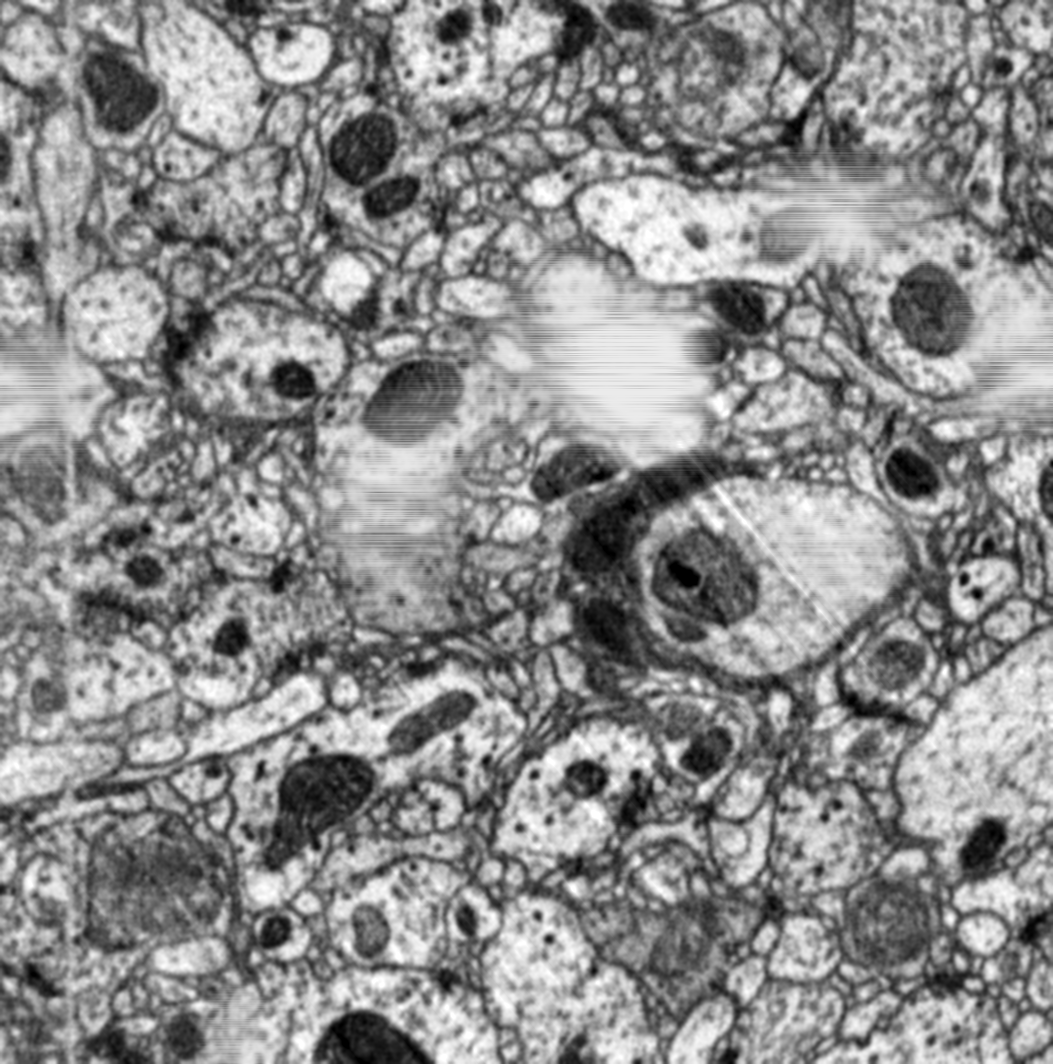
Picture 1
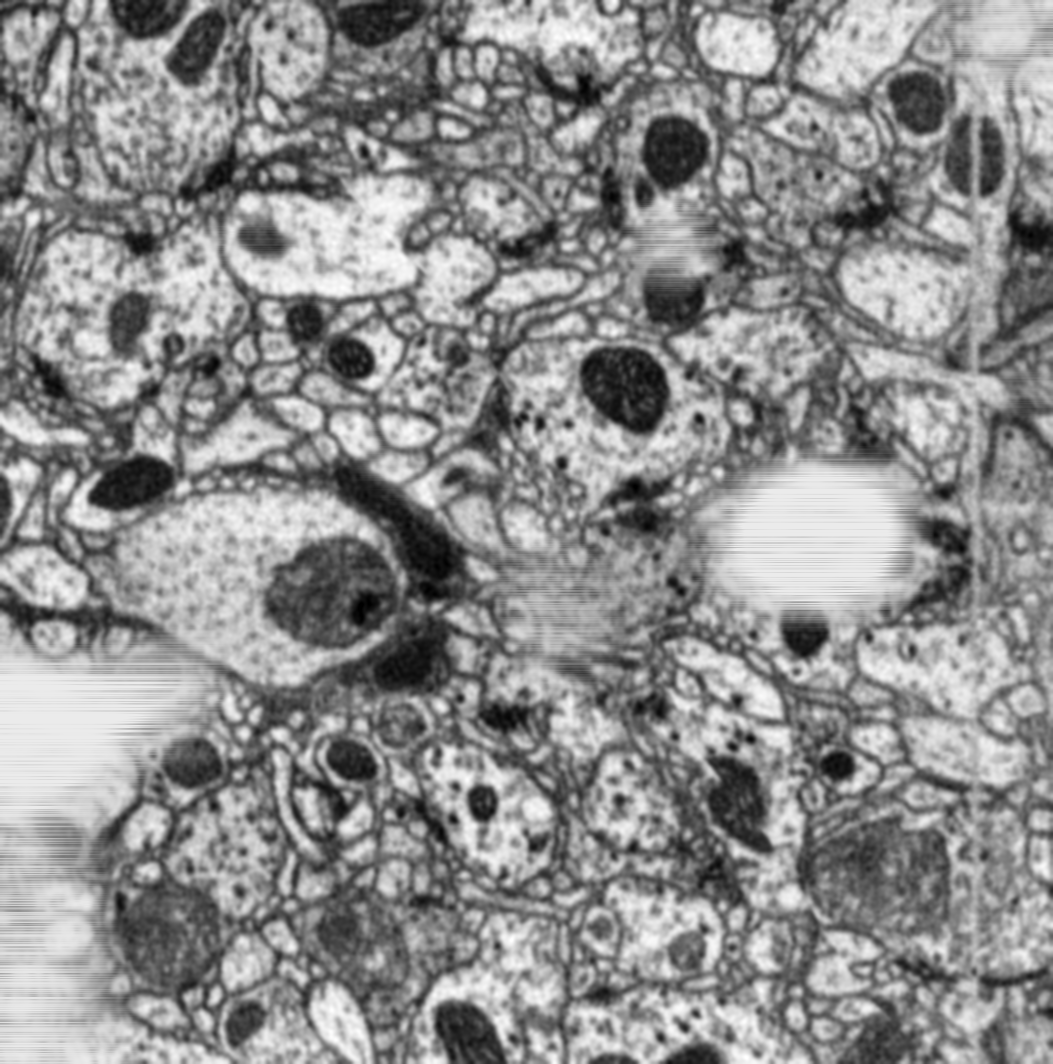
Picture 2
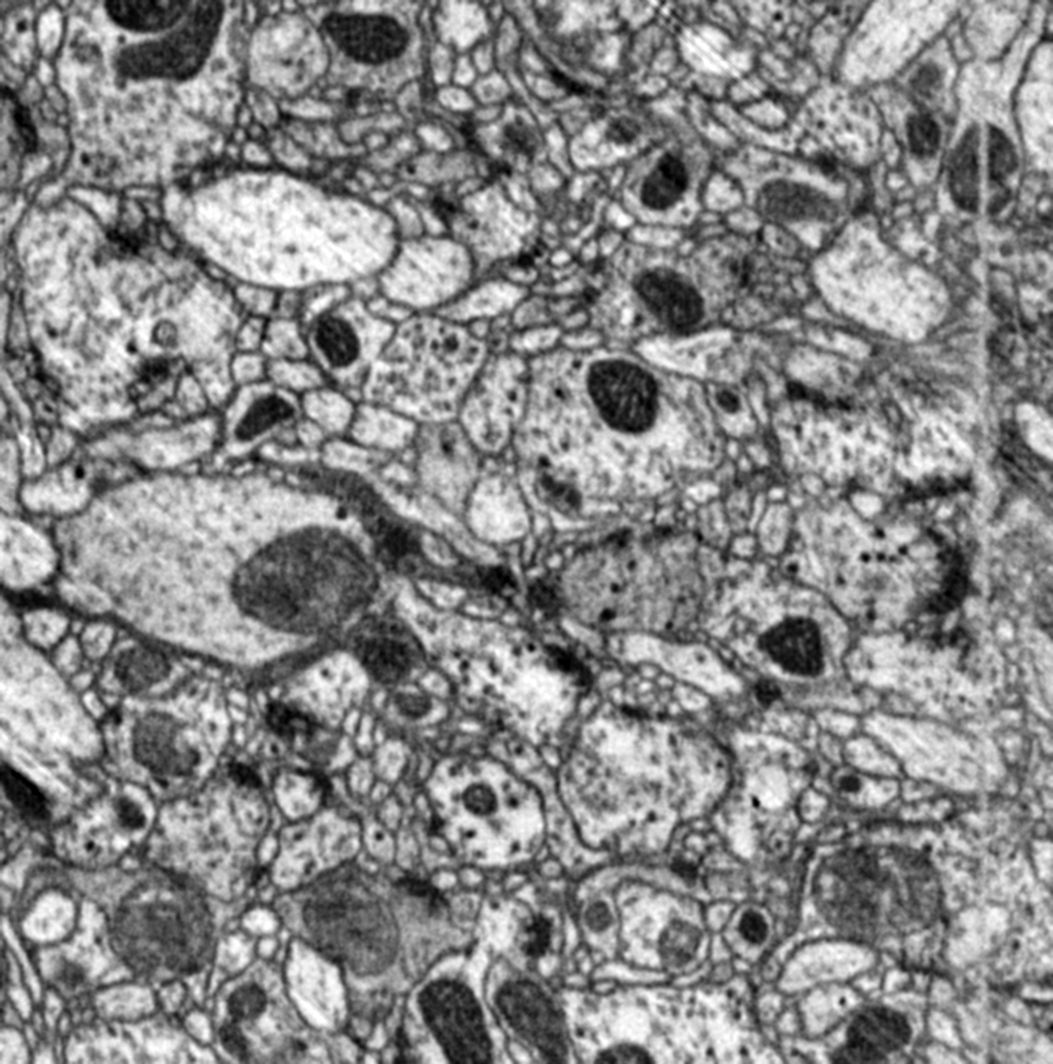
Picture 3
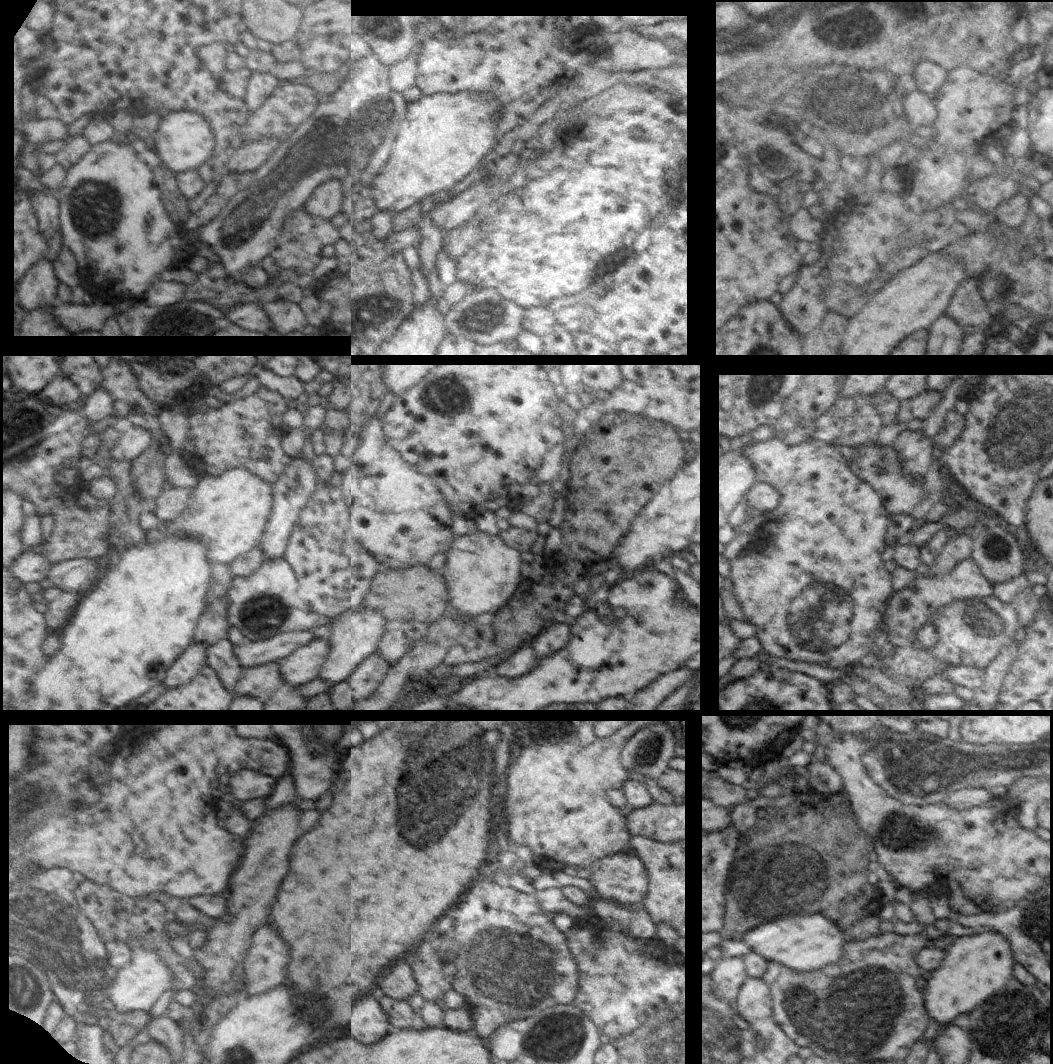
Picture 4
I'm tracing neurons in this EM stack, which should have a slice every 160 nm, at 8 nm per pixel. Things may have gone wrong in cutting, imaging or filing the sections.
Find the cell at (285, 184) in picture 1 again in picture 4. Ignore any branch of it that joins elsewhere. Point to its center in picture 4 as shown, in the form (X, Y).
(327, 199)

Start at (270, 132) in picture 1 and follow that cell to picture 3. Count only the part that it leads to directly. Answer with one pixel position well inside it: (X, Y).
(770, 113)

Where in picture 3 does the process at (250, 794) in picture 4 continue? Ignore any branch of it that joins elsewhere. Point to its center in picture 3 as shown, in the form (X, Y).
(190, 394)

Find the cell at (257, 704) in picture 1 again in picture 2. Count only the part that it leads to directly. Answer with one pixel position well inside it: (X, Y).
(727, 676)

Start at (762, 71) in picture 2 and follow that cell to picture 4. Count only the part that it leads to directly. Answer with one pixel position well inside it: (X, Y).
(185, 140)

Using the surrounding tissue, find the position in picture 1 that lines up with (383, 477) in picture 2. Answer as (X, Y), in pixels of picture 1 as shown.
(677, 465)

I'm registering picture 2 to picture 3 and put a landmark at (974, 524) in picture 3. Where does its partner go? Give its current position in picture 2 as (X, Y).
(966, 512)

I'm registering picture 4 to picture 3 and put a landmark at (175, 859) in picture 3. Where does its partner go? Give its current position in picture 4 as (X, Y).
(629, 1008)

